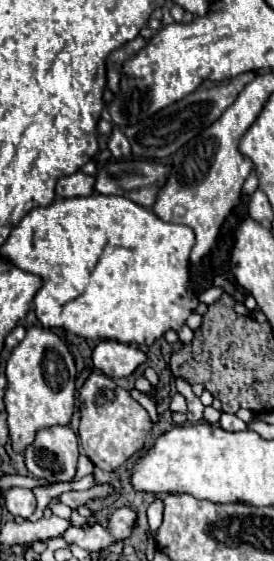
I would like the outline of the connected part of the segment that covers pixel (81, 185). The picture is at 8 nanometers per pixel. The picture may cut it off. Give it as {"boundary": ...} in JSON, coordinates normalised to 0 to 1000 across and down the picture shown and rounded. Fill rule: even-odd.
{"boundary":[[[296,305],[223,316],[208,323],[208,351],[215,355],[259,355],[259,351],[318,351],[339,344],[347,319],[332,312],[310,312]]]}

